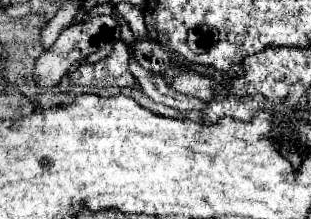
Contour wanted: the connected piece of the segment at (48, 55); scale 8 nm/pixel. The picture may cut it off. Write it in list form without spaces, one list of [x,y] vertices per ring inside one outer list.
[[[96,16],[92,20],[84,20],[80,24],[68,26],[60,38],[54,42],[54,46],[50,50],[46,50],[42,56],[36,58],[34,64],[34,80],[36,84],[46,90],[46,88],[54,88],[58,86],[58,82],[62,80],[62,76],[68,72],[68,68],[72,64],[78,64],[84,56],[98,52],[104,44],[114,44],[114,40],[120,39],[120,27],[111,16]]]

